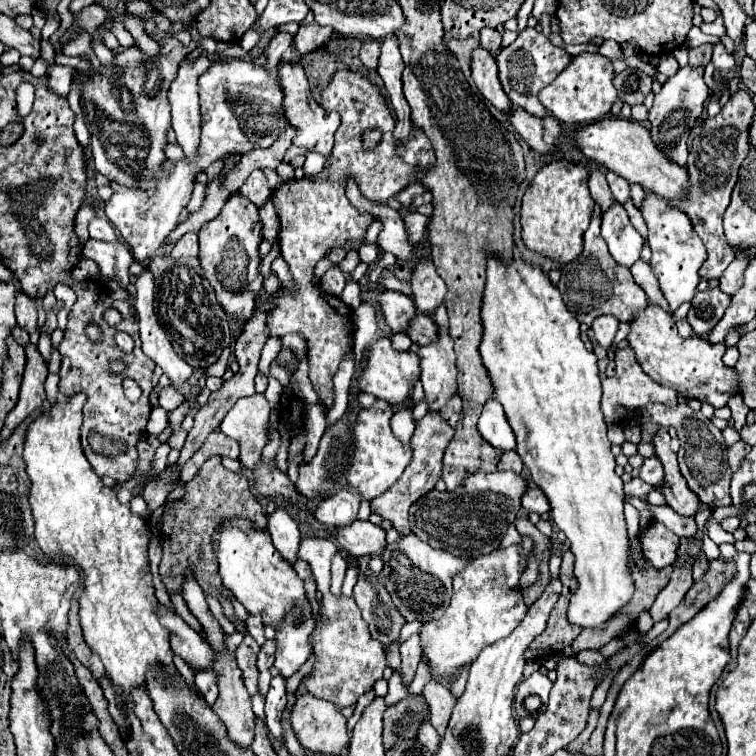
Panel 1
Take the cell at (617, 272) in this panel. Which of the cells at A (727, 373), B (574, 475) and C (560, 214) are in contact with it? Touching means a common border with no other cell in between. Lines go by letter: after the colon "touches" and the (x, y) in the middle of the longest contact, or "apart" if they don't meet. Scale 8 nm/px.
A: touches (640, 310)
B: touches (567, 306)
C: touches (582, 238)

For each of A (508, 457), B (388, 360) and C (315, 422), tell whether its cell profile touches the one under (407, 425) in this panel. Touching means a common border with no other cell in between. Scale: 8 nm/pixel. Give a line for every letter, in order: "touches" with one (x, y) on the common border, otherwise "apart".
A: apart
B: touches (402, 406)
C: apart

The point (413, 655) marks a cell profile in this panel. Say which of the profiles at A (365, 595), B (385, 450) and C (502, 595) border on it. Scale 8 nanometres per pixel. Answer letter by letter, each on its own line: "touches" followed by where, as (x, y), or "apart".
A: touches (400, 658)
B: apart
C: touches (420, 646)

